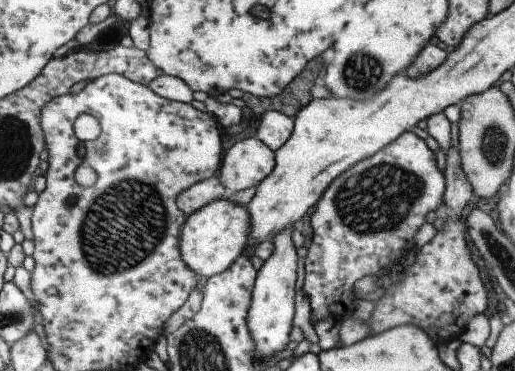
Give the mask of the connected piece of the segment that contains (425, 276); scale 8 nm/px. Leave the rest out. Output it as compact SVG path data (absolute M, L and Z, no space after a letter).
M449 147L445 153L444 169L444 193L442 203L447 206L447 219L441 231L435 231L435 236L431 241L427 241L419 250L415 250L415 262L410 267L404 269L404 278L385 289L384 295L374 303L374 309L365 321L369 335L379 335L383 331L391 330L393 327L401 325L415 325L419 327L429 340L436 345L446 343L457 335L462 334L467 323L475 317L481 315L486 309L487 295L474 261L471 261L470 251L467 249L467 229L465 229L465 219L459 218L461 210L471 199L473 191L471 185L465 178L461 170L458 149Z

